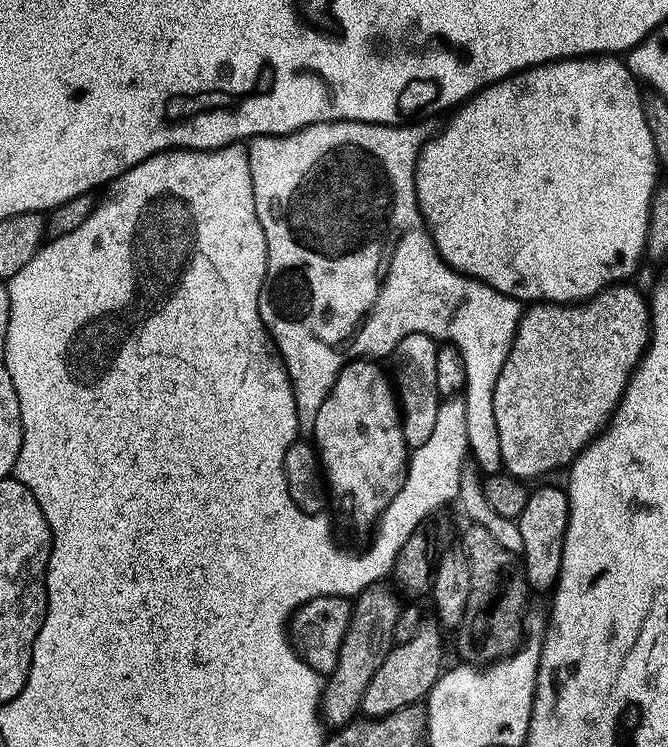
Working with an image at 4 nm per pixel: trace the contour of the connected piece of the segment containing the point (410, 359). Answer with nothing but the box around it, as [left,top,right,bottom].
[390,334,438,449]

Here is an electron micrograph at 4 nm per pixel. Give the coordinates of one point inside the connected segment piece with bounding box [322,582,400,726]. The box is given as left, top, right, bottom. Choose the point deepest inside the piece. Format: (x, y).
(375, 612)

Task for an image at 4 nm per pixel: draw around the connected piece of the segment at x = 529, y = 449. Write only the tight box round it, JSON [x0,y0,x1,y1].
[494,282,650,482]

